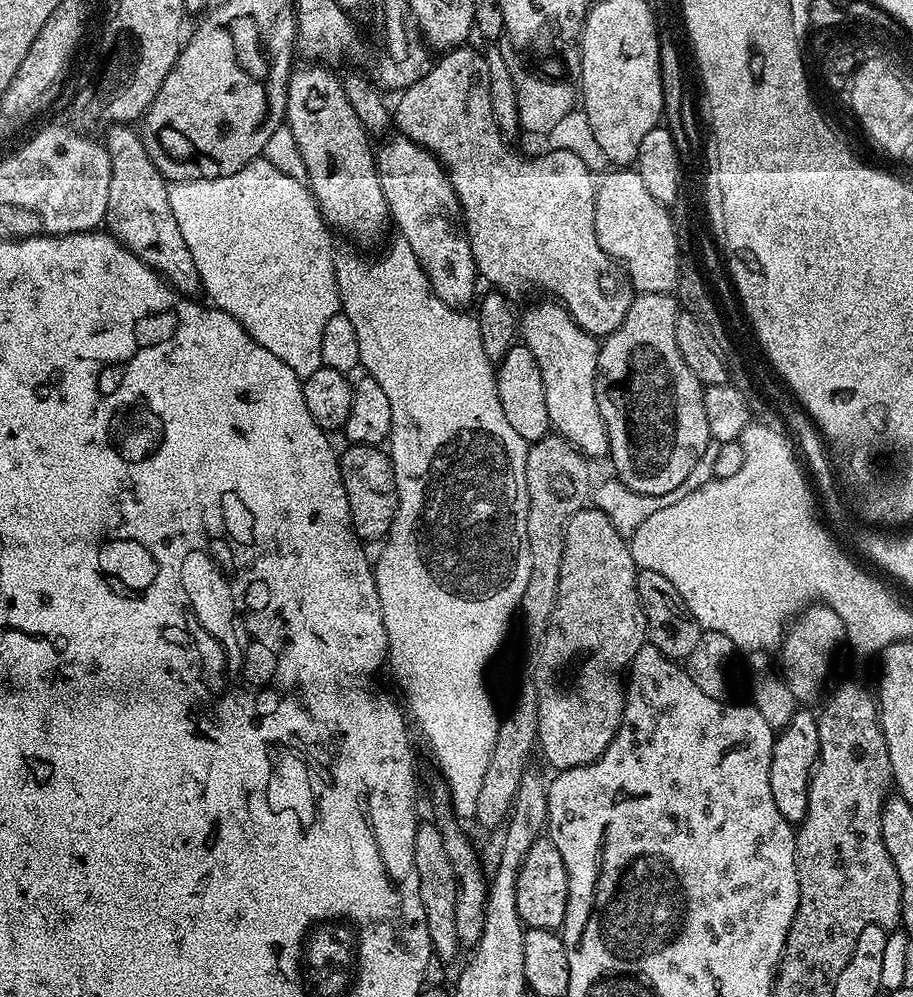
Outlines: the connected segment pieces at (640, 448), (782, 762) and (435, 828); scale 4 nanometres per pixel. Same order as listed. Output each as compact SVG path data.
M642 292L633 299L626 318L611 334L603 337L596 359L596 401L608 431L608 456L615 479L640 495L660 495L685 482L694 464L702 458L709 440L703 394L705 385L686 366L676 341L676 319L681 307L675 295L667 292Z
M797 707L794 718L784 728L775 733L772 741L772 757L770 758L770 794L774 794L774 802L778 805L778 814L786 818L788 823L798 826L804 821L806 806L808 805L808 787L812 777L812 768L818 758L820 743L818 742L818 716L815 711L811 712L811 707Z
M417 823L414 834L414 870L418 870L418 894L422 902L422 910L426 910L426 930L430 930L430 942L433 953L443 962L450 962L456 956L456 950L460 943L454 926L454 898L456 897L456 875L450 862L450 854L446 854L444 835L440 833L439 823L424 824Z

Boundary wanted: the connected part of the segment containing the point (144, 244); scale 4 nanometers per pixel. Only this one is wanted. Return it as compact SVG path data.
M112 124L109 132L102 136L103 147L110 154L112 169L110 170L110 198L106 202L106 218L104 224L107 231L115 236L125 248L129 248L146 266L156 269L178 292L192 298L201 291L202 285L198 266L194 266L194 258L190 246L186 246L186 238L182 238L182 230L178 218L174 218L169 181L154 166L150 154L146 154L146 146L135 127L123 124Z

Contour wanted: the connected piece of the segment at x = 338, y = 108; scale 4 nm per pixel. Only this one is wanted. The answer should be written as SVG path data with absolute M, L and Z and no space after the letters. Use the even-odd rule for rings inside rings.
M320 62L305 63L305 68L293 67L288 78L288 111L286 126L294 138L304 163L306 183L320 207L324 223L337 233L345 232L360 244L376 244L390 228L390 217L386 206L386 194L382 194L382 182L376 173L374 144L370 133L358 122L354 106L346 98L343 79L331 72L331 67Z

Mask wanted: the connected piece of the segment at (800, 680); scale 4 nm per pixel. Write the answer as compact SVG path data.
M813 602L795 617L794 623L785 631L784 643L778 650L780 655L778 668L786 686L790 686L790 694L794 694L797 702L821 699L825 691L824 683L827 682L828 675L836 664L836 655L839 654L840 647L845 647L845 644L844 620L838 618L838 614L828 604Z

